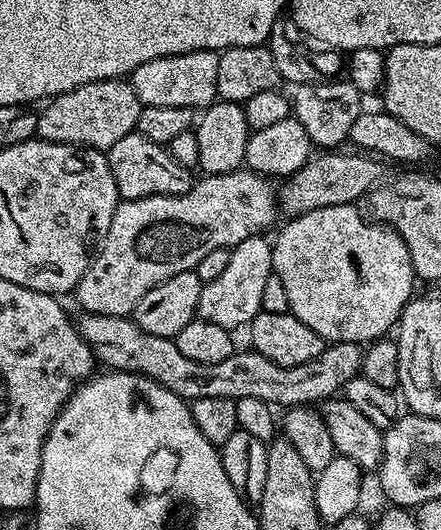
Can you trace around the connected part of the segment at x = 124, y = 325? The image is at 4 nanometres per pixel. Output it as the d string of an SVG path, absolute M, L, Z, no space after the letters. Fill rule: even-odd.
M83 312L80 317L77 320L79 336L91 347L96 361L104 369L136 372L157 382L165 390L173 390L173 394L188 402L197 398L229 398L233 401L261 398L272 406L283 404L284 409L309 406L342 393L347 382L363 370L364 349L349 342L328 343L313 362L305 362L301 366L282 368L253 350L236 350L222 362L193 362L193 358L185 358L185 354L177 350L172 337L148 334L135 324L131 316Z

